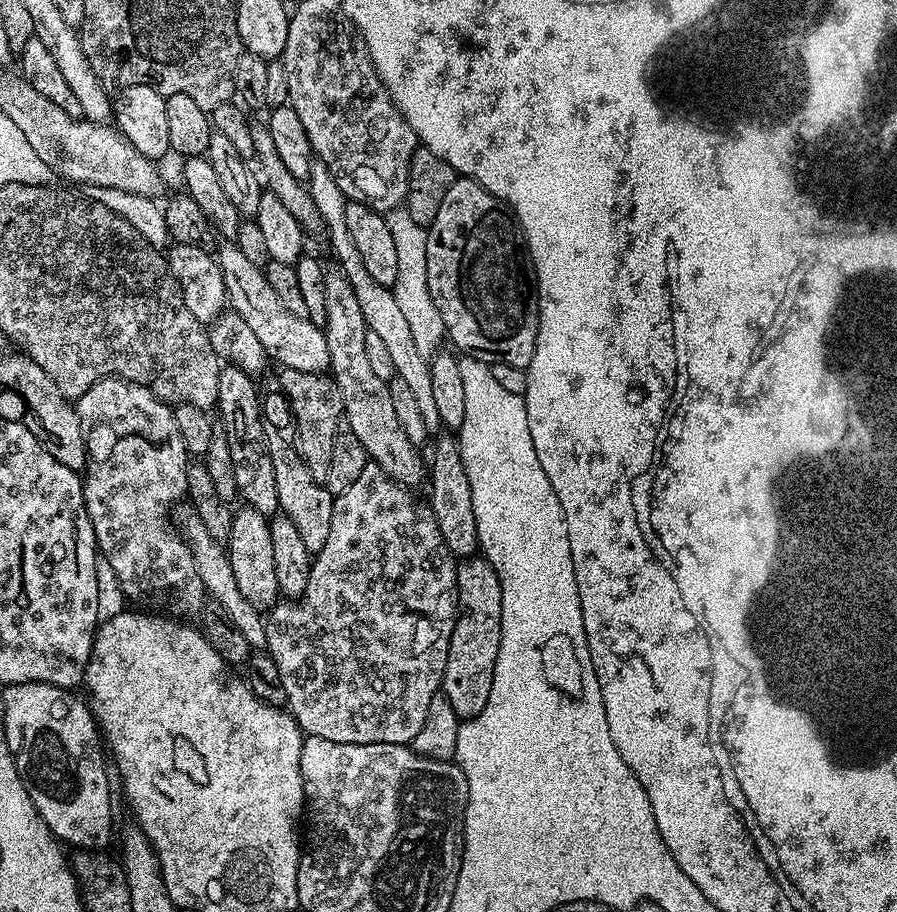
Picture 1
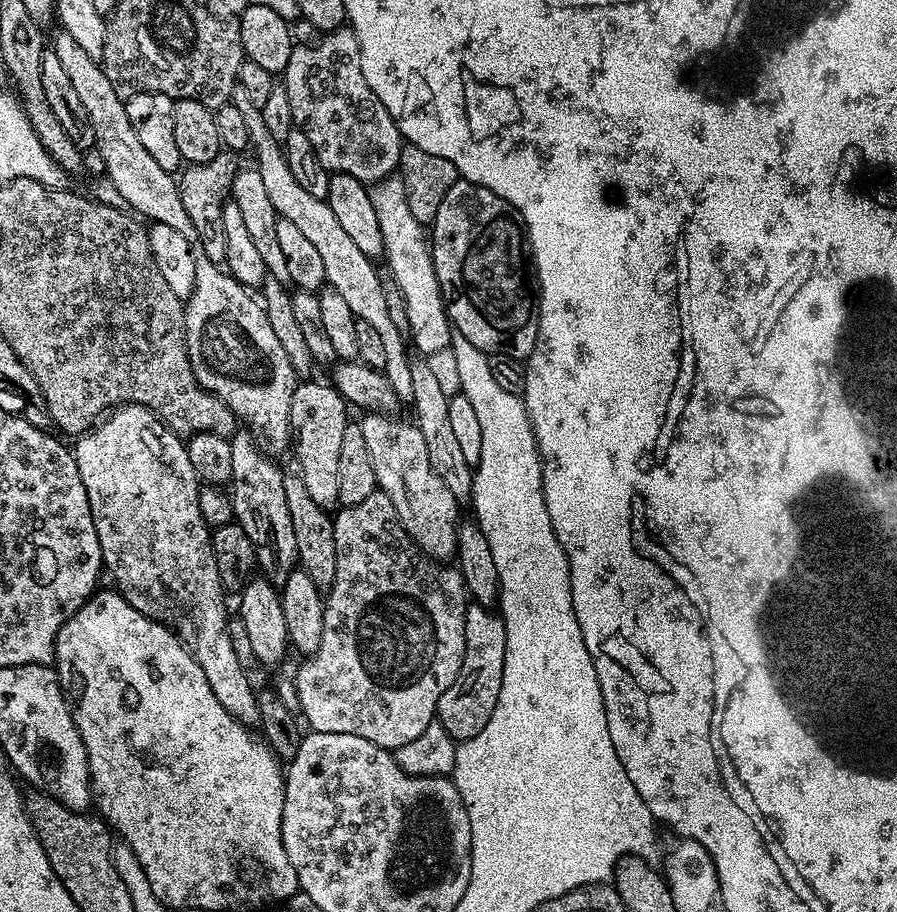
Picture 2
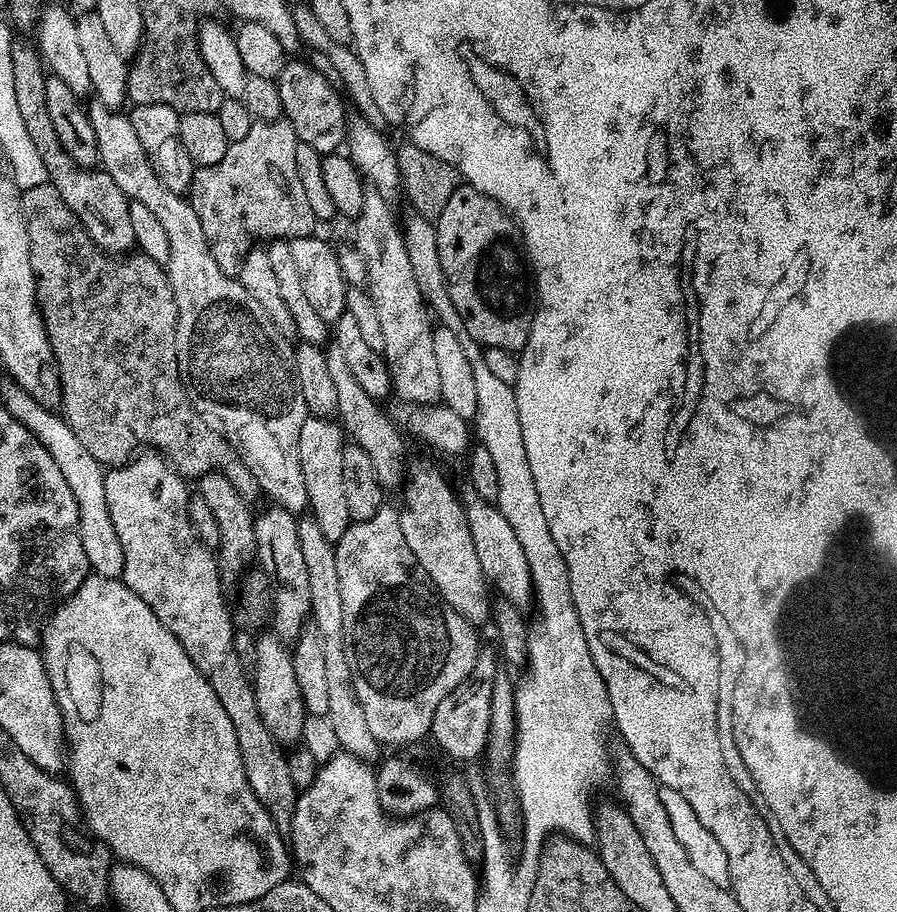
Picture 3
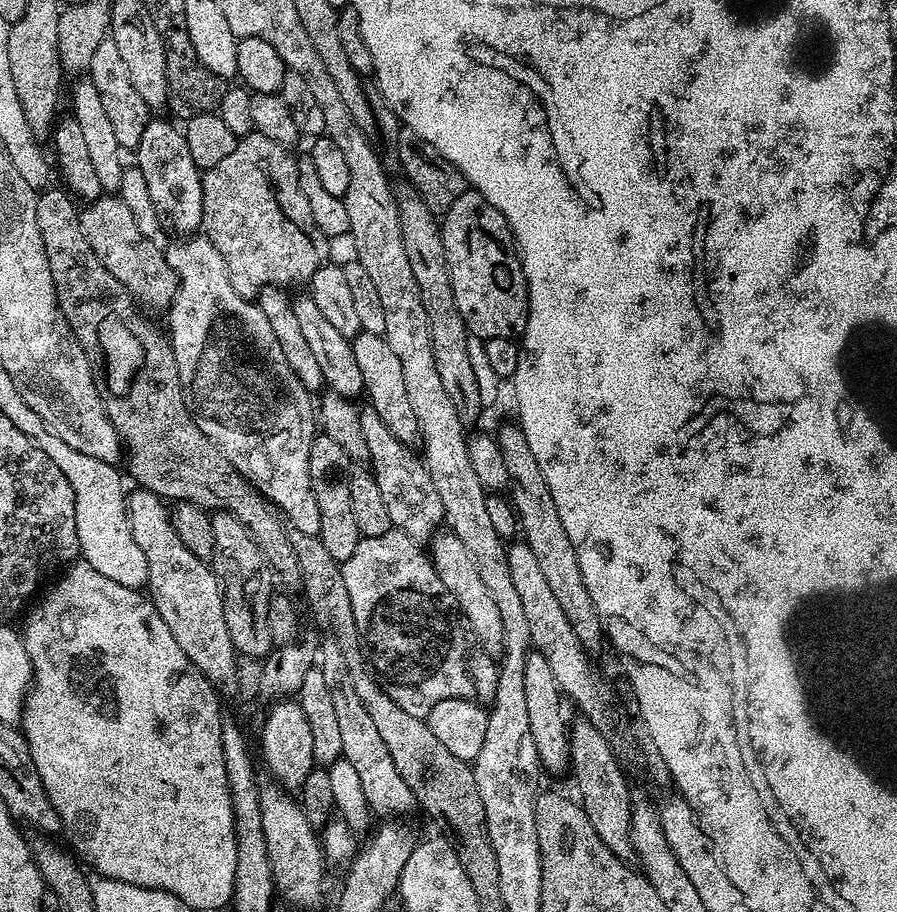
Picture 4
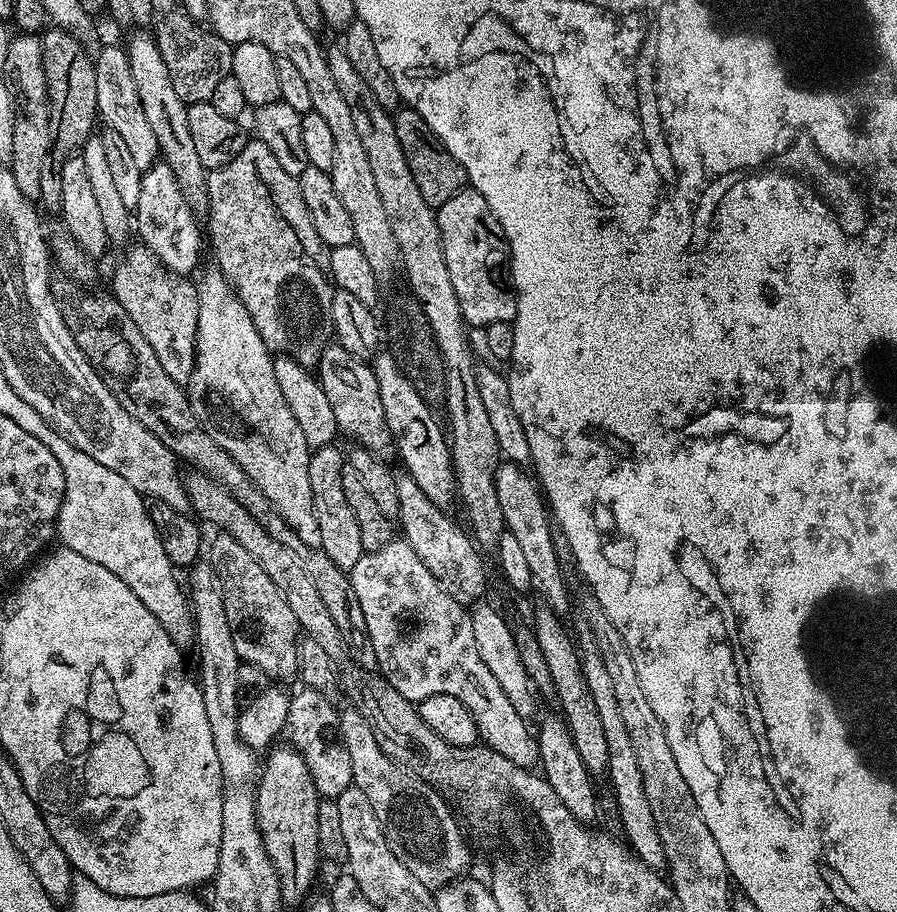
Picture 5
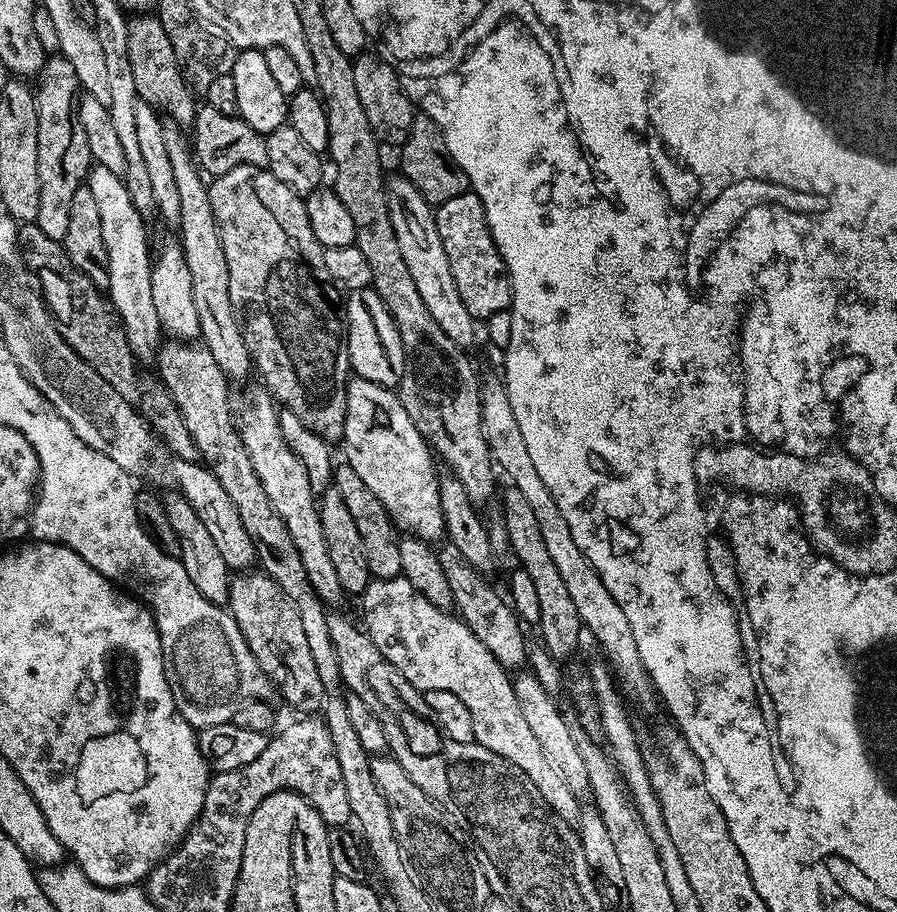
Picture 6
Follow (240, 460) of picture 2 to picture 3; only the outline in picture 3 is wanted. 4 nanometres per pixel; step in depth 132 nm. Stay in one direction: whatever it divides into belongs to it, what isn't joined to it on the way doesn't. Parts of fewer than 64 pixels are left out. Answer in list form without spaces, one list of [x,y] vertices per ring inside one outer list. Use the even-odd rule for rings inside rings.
[[[267,506],[254,516],[254,538],[256,539],[255,559],[259,567],[272,579],[271,631],[278,639],[295,642],[304,628],[306,617],[311,613],[310,581],[306,561],[302,558],[302,545],[298,542],[297,517],[285,508]]]

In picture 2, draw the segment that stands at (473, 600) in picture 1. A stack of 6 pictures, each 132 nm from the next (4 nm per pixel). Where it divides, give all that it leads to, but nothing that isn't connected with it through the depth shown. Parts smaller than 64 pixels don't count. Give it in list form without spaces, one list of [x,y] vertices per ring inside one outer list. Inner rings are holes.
[[[469,603],[464,615],[464,629],[466,630],[466,650],[462,658],[462,666],[458,670],[458,678],[438,698],[436,707],[436,719],[442,726],[446,726],[446,734],[450,734],[453,740],[459,742],[474,738],[486,722],[490,722],[490,714],[494,714],[494,706],[498,706],[498,690],[502,690],[502,670],[506,658],[506,626],[501,618],[492,608],[484,608],[480,604]]]

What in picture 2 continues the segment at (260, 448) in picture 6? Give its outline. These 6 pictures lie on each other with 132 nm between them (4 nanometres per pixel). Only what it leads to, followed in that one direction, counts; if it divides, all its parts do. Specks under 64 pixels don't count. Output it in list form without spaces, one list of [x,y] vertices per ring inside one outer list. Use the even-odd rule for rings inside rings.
[[[60,30],[57,33],[53,40],[51,37],[50,50],[58,54],[86,114],[90,114],[90,126],[94,126],[96,139],[95,151],[100,152],[100,160],[104,163],[103,175],[114,182],[118,194],[126,198],[128,208],[133,213],[139,214],[148,222],[174,226],[187,240],[195,241],[196,231],[186,214],[186,208],[182,206],[177,177],[162,170],[162,166],[158,166],[153,156],[142,147],[138,134],[134,134],[134,126],[130,126],[124,101],[118,94],[114,94],[114,86],[110,86],[110,78],[106,78],[103,67],[94,58],[90,58],[90,54],[86,54],[86,50],[82,50],[82,46],[78,46],[78,42],[74,42],[68,32]],[[203,254],[196,257],[196,285],[192,295],[187,297],[184,306],[184,333],[190,366],[194,370],[194,378],[206,391],[214,393],[241,421],[246,423],[247,431],[256,437],[261,448],[269,456],[279,457],[279,452],[289,451],[290,402],[294,398],[294,390],[298,383],[298,375],[286,356],[273,327],[267,321],[263,303],[243,284],[229,276],[217,261]]]

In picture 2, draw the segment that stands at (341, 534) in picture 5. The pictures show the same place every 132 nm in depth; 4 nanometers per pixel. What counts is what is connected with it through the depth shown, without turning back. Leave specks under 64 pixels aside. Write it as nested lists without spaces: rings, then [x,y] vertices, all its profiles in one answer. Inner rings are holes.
[[[308,378],[297,383],[294,390],[294,398],[290,402],[291,435],[294,437],[296,460],[300,463],[298,474],[302,478],[302,482],[306,482],[306,490],[310,494],[310,499],[318,502],[318,506],[332,510],[340,504],[338,498],[338,449],[342,447],[342,433],[346,431],[346,426],[350,422],[350,416],[348,416],[350,408],[338,389],[331,383],[319,384],[318,381],[312,379]]]

